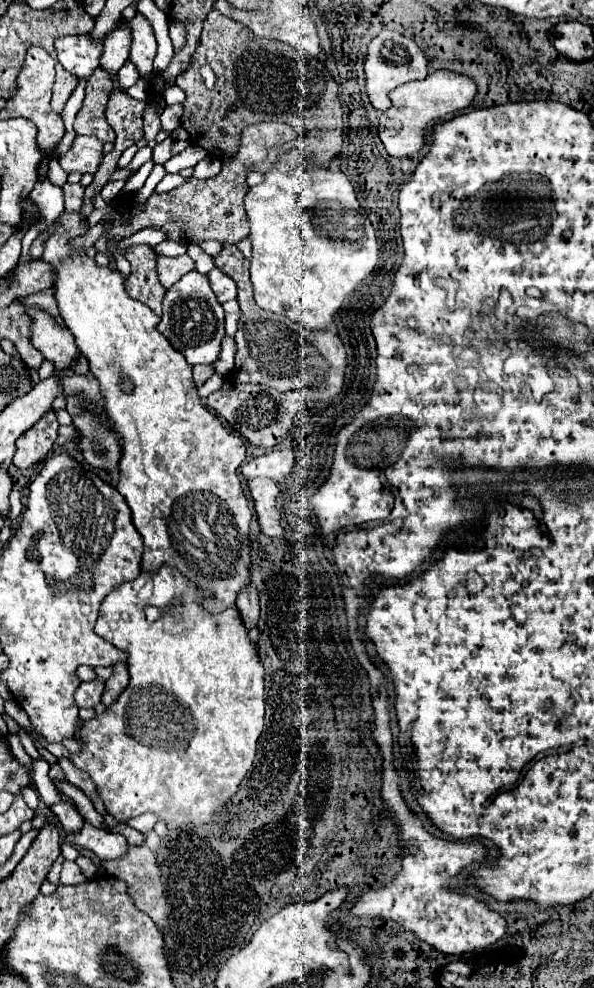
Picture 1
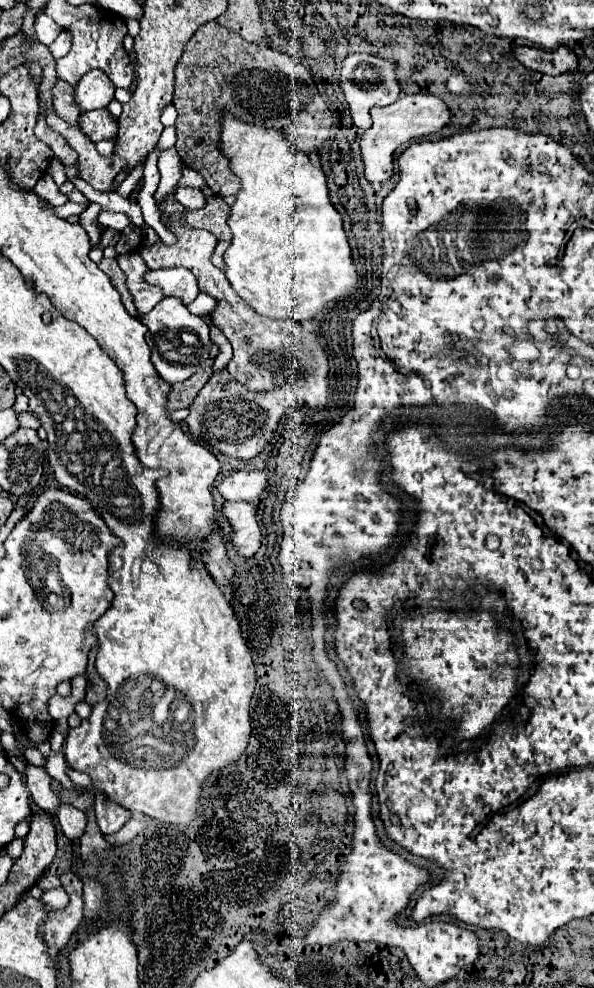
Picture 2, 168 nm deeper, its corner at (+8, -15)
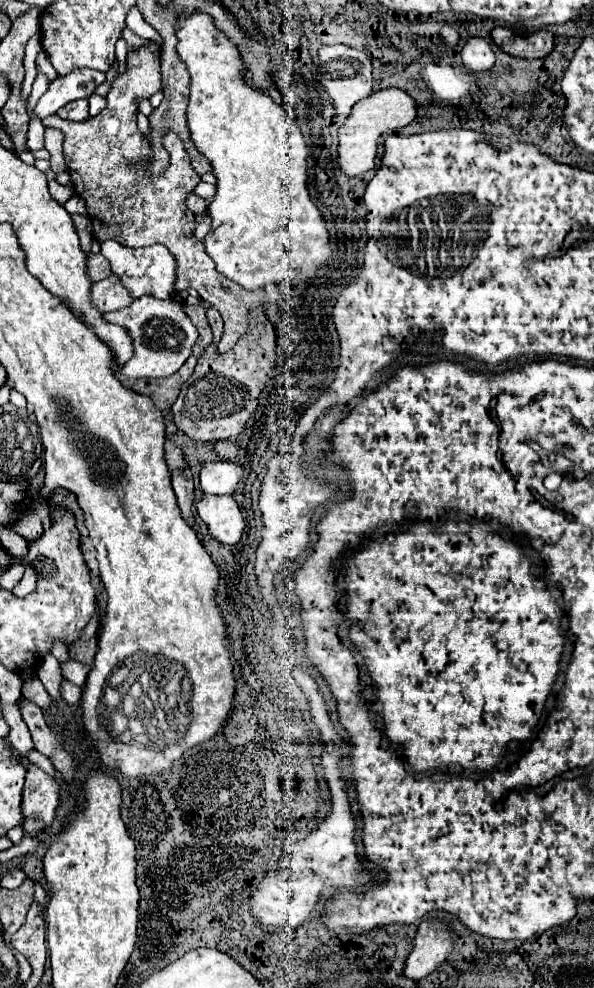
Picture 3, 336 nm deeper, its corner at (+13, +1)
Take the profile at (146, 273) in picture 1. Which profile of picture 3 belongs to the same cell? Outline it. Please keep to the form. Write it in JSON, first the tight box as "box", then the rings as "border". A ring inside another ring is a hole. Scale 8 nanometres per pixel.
{"box":[89,254,111,282],"border":[[[89,254],[89,276],[93,282],[99,282],[103,278],[107,278],[111,274],[109,268],[109,260],[105,260],[105,256],[101,254]]]}

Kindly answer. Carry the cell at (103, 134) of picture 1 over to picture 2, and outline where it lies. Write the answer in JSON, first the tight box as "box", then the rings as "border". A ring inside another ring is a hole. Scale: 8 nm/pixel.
{"box":[52,78,80,126],"border":[[[56,78],[56,84],[52,86],[52,106],[54,106],[56,114],[62,116],[62,120],[78,126],[80,112],[78,112],[78,108],[74,108],[74,104],[70,104],[70,88],[72,88],[70,84]]]}

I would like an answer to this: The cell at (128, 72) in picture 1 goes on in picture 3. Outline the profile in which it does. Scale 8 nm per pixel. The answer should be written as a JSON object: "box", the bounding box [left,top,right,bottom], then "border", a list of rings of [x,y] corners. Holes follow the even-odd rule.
{"box":[89,96,107,116],"border":[[[91,96],[89,98],[89,114],[91,116],[99,116],[103,110],[107,108],[107,98],[105,96]]]}

